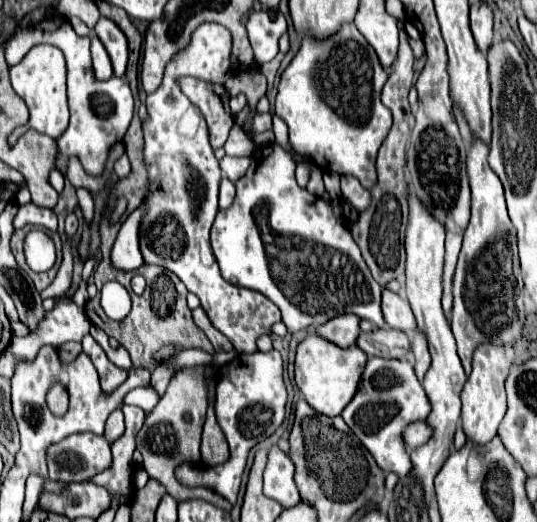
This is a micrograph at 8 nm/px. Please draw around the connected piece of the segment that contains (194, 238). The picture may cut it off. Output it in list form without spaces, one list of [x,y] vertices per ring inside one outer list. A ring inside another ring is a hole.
[[[213,23],[213,47],[191,47],[187,49],[185,59],[177,57],[165,71],[163,85],[147,95],[149,121],[143,123],[145,131],[145,163],[149,169],[149,193],[147,213],[141,223],[141,253],[145,263],[161,265],[173,271],[185,287],[201,299],[201,307],[207,311],[211,323],[229,337],[237,353],[257,351],[255,339],[259,335],[269,335],[273,323],[281,321],[279,307],[269,301],[263,293],[235,287],[221,277],[217,261],[211,251],[209,231],[219,211],[219,183],[221,167],[209,145],[209,129],[201,111],[189,103],[177,85],[177,77],[191,75],[201,81],[225,85],[231,75],[231,33]],[[195,55],[207,55],[207,75],[201,61],[197,63]]]

